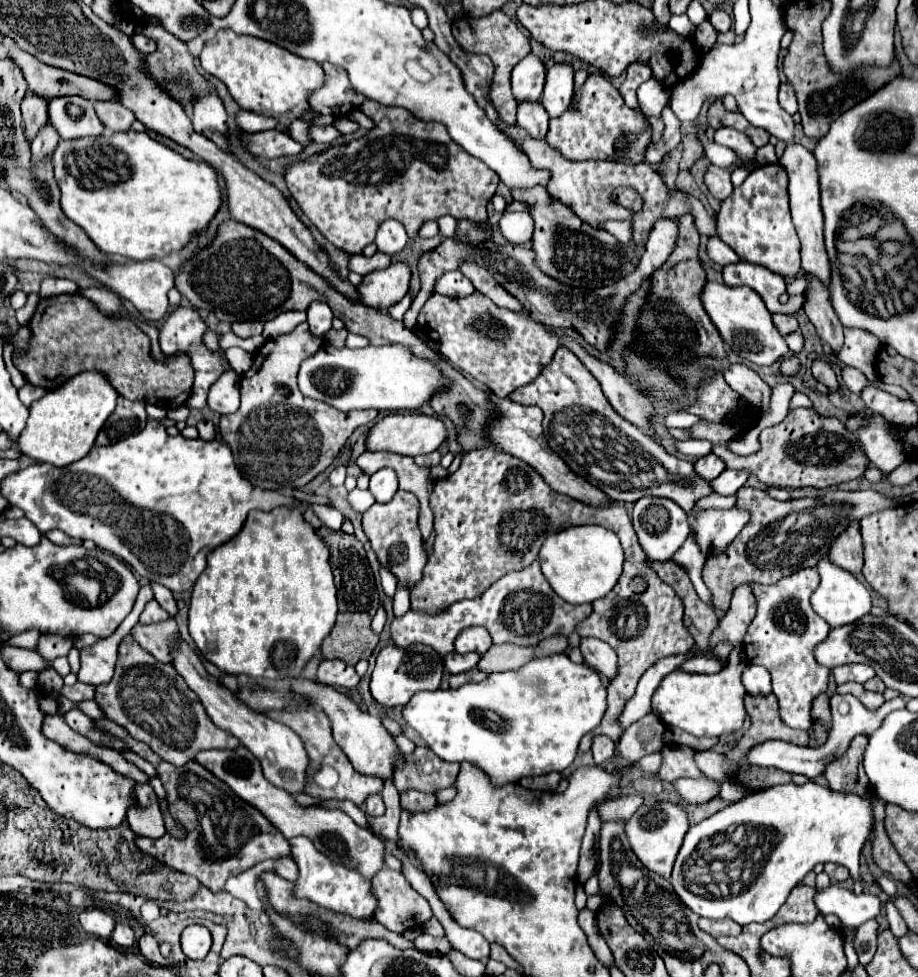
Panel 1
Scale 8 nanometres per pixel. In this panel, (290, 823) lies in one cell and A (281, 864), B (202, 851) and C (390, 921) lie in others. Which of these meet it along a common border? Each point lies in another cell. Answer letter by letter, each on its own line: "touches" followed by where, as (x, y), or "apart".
A: apart
B: touches (242, 799)
C: touches (376, 872)

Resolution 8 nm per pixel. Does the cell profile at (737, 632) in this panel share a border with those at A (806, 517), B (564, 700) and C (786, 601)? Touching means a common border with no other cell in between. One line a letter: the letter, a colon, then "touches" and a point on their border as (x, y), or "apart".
A: touches (733, 591)
B: apart
C: touches (755, 613)

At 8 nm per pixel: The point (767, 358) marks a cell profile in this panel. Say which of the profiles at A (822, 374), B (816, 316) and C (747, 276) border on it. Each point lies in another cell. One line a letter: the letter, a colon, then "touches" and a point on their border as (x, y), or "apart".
A: apart
B: apart
C: touches (750, 289)

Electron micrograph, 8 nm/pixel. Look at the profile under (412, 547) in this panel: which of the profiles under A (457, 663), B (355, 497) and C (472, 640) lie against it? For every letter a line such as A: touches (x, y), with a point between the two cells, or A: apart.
A: apart
B: touches (369, 507)
C: apart

